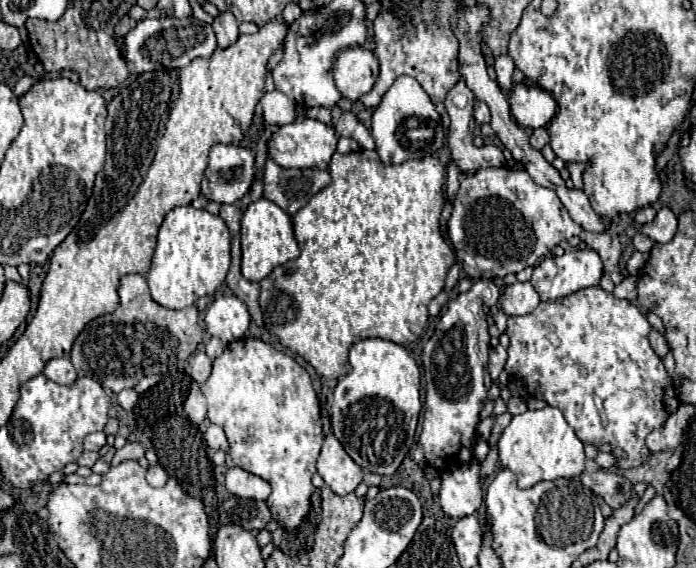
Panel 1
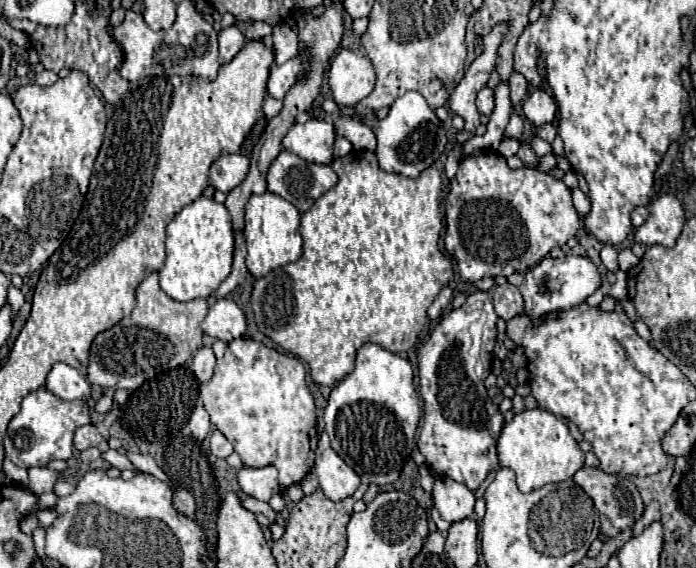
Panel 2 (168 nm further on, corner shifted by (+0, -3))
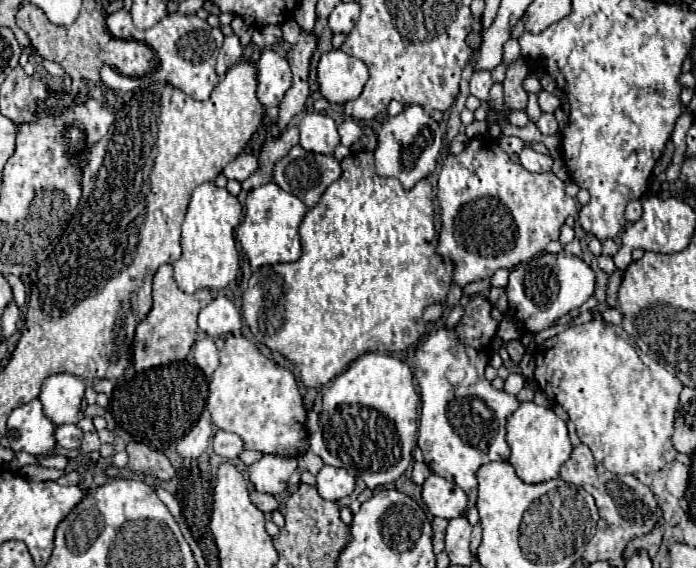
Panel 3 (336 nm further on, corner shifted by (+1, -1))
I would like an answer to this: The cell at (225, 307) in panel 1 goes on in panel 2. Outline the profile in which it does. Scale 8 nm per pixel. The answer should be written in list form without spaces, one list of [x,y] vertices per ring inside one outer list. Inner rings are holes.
[[[219,299],[213,307],[209,307],[209,313],[201,323],[201,329],[211,339],[231,343],[233,339],[245,335],[247,319],[243,309],[233,299]]]

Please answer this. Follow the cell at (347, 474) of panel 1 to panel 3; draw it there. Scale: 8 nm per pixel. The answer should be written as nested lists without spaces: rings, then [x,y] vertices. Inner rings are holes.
[[[324,465],[316,475],[316,479],[318,479],[316,483],[318,493],[328,501],[338,501],[354,491],[354,477],[344,469]]]

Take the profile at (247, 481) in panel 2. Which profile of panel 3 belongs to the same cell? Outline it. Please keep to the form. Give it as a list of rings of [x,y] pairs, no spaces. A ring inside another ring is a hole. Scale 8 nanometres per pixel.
[[[264,455],[260,461],[250,465],[250,481],[262,493],[280,495],[288,487],[288,479],[296,469],[296,457]]]

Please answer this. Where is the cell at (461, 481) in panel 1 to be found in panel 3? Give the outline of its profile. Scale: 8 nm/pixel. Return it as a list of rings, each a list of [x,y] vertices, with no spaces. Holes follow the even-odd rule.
[[[434,473],[422,483],[422,501],[426,503],[428,511],[434,517],[444,517],[444,519],[460,517],[466,511],[468,503],[460,487]]]

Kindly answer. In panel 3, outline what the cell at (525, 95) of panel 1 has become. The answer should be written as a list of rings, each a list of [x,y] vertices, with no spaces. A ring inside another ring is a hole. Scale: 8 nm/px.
[[[548,91],[538,93],[538,103],[540,103],[540,109],[546,113],[554,113],[560,107],[560,99]]]

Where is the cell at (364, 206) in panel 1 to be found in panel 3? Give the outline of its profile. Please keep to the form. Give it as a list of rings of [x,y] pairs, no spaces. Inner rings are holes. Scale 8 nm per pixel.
[[[360,151],[360,153],[352,153],[348,157],[342,159],[342,175],[336,183],[332,183],[326,193],[322,195],[320,203],[314,205],[302,225],[300,225],[300,241],[302,241],[302,257],[296,263],[280,263],[280,265],[268,265],[268,267],[260,267],[256,273],[252,273],[246,291],[242,293],[242,313],[244,319],[252,331],[252,335],[256,337],[256,341],[264,341],[272,351],[278,351],[280,355],[284,355],[292,365],[296,365],[300,369],[300,381],[306,387],[322,387],[326,385],[332,377],[340,375],[348,363],[352,363],[354,359],[358,359],[360,355],[368,353],[368,351],[380,351],[380,353],[392,353],[392,351],[404,351],[410,345],[414,345],[426,331],[426,325],[422,321],[422,313],[428,305],[434,305],[438,301],[444,301],[448,295],[448,289],[452,285],[452,263],[442,259],[436,253],[436,229],[434,229],[434,205],[432,205],[432,187],[426,179],[422,179],[420,183],[414,185],[414,189],[404,191],[402,185],[392,179],[392,177],[380,177],[374,171],[374,155],[368,151]],[[266,293],[282,293],[280,299],[272,299]]]

